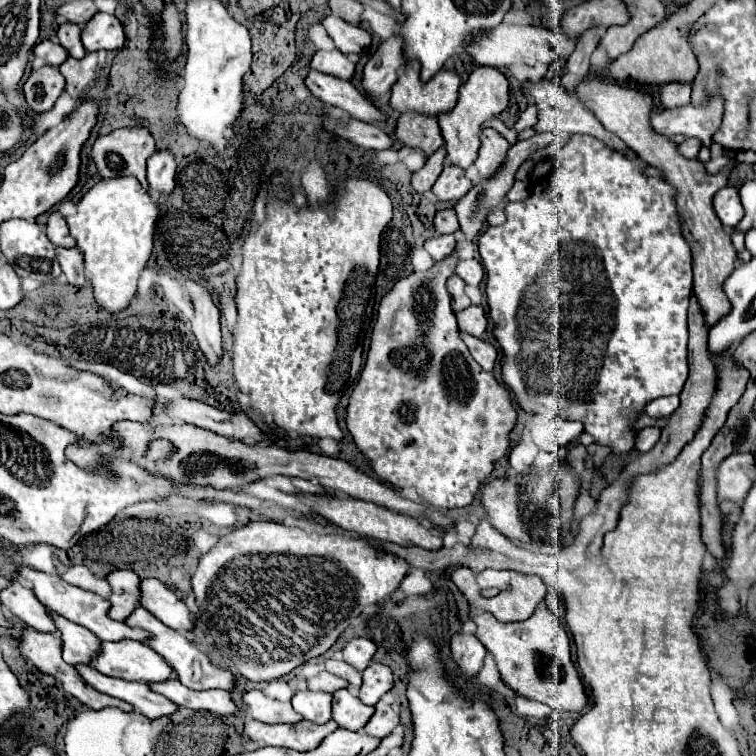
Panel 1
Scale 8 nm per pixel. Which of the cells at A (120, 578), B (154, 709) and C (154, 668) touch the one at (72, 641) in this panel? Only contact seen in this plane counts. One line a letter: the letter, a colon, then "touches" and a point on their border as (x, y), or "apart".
A: apart
B: touches (82, 664)
C: touches (97, 654)

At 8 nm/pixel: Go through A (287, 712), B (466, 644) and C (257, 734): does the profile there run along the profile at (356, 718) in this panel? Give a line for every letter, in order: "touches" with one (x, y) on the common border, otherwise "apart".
A: apart
B: apart
C: touches (335, 721)

